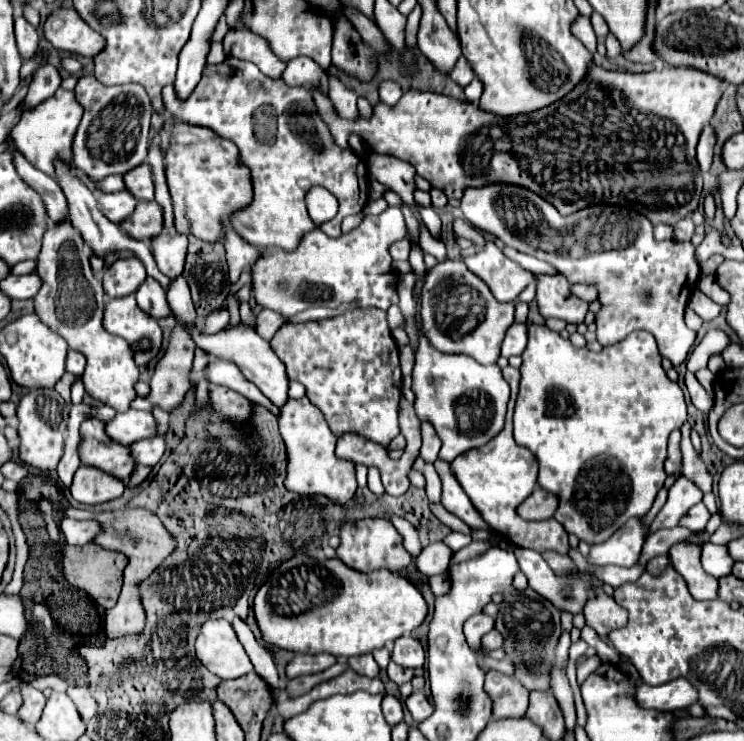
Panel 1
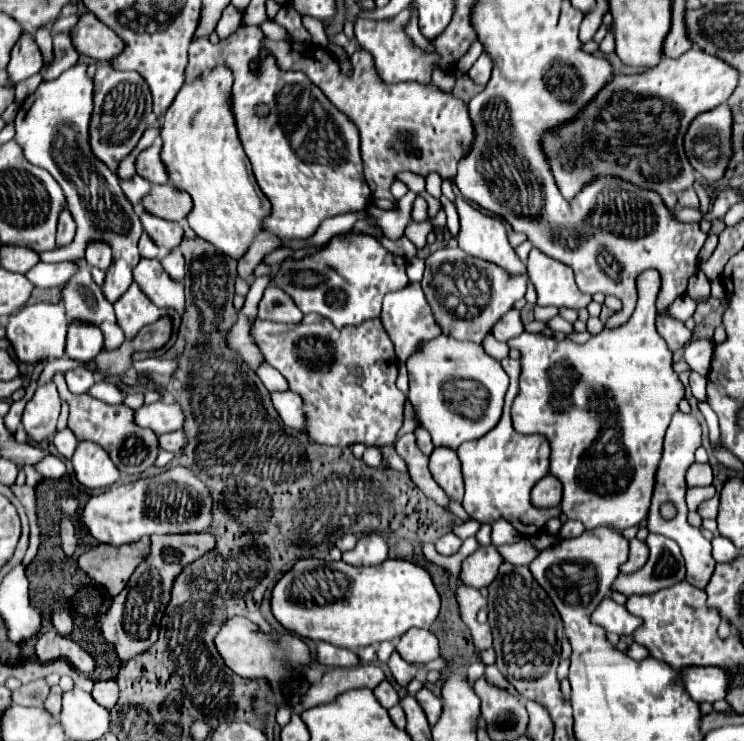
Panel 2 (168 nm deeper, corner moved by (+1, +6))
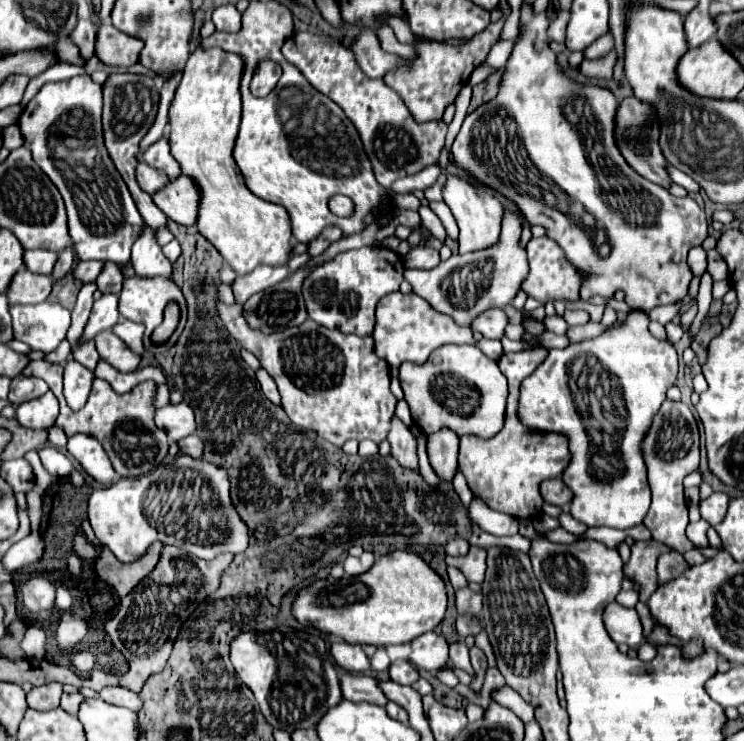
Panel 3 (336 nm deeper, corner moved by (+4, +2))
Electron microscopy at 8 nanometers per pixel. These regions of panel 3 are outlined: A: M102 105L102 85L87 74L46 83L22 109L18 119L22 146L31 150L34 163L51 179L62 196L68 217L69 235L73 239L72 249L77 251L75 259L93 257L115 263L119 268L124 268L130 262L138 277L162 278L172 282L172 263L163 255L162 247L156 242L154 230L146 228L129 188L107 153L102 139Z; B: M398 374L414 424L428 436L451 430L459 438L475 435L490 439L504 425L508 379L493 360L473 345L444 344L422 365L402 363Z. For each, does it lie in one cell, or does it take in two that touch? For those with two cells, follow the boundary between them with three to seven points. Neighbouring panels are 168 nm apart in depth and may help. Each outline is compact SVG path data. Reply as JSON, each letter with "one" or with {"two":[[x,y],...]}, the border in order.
{"A":{"two":[[145,227],[131,246],[130,261]]},"B":"one"}

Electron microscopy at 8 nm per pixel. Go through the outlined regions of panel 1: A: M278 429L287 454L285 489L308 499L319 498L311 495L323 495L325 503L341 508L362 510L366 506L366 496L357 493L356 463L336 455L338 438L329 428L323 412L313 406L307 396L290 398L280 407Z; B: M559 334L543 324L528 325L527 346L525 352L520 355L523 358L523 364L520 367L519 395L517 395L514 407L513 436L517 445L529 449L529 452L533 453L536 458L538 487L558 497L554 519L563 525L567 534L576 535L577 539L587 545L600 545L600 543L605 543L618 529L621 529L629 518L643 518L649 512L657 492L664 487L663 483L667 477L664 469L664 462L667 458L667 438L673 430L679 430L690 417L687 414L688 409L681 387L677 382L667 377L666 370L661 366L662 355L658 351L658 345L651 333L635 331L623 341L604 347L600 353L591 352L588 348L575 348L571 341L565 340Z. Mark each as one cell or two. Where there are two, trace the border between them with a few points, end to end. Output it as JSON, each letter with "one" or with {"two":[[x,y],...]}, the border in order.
{"A":"one","B":"one"}

